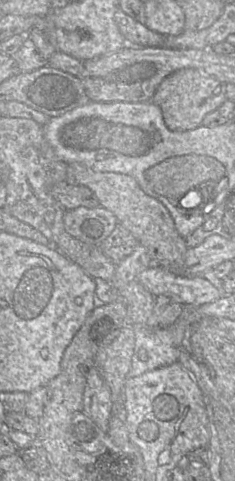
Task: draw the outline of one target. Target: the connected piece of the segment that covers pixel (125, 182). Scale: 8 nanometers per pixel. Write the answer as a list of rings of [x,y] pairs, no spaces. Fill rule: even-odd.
[[[70,163],[67,165],[66,181],[71,185],[88,187],[96,195],[100,206],[112,212],[118,223],[147,249],[154,266],[162,266],[173,273],[183,271],[188,249],[185,238],[177,232],[167,208],[157,199],[147,195],[133,177],[113,172],[96,172],[79,163]]]

